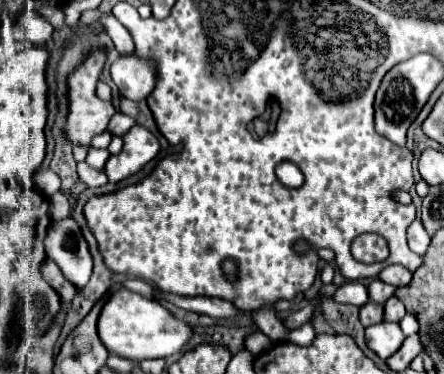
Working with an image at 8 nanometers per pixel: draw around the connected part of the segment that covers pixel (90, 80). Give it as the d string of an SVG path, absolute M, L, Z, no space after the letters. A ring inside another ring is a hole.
M97 49L87 61L83 61L83 65L71 75L69 79L69 117L67 117L67 137L71 139L73 145L83 143L87 145L91 141L93 135L103 133L107 129L109 119L113 117L115 109L113 103L109 101L101 101L95 95L95 85L99 79L99 73L103 69L103 61L105 61L105 53L103 49Z

